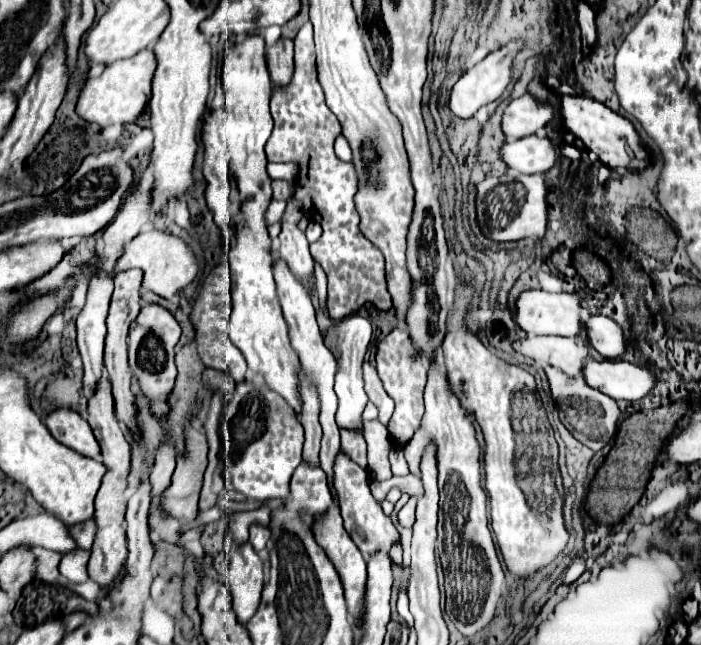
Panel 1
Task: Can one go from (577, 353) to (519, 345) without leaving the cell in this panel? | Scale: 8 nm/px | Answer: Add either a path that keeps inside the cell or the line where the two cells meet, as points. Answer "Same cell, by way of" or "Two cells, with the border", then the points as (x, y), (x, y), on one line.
Same cell, by way of (546, 347)

